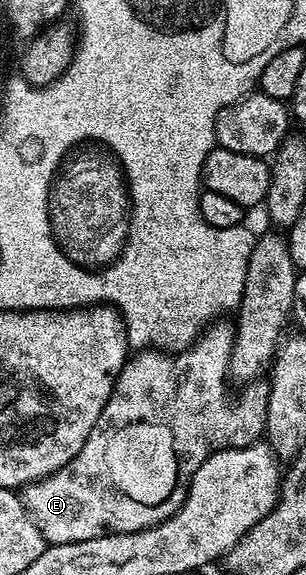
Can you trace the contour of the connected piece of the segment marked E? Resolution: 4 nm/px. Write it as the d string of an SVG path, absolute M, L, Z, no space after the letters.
M216 322L204 329L196 337L192 347L184 349L183 352L175 354L167 350L140 350L131 358L125 360L124 368L120 371L120 376L116 379L116 385L112 387L112 396L106 402L102 414L98 414L98 422L94 422L94 430L90 430L90 438L82 442L82 450L66 466L62 466L53 473L41 480L36 480L32 484L25 484L22 489L22 499L28 513L32 515L34 526L42 534L42 538L48 544L69 544L70 542L82 542L90 538L99 536L110 536L113 532L137 532L143 528L153 528L163 520L168 520L179 508L184 505L184 499L188 497L188 487L192 485L192 476L206 462L206 458L214 452L221 452L227 448L245 448L247 444L255 444L265 435L268 427L268 384L262 382L252 382L248 388L236 401L233 402L228 397L228 363L232 353L232 338L234 328L231 323Z

